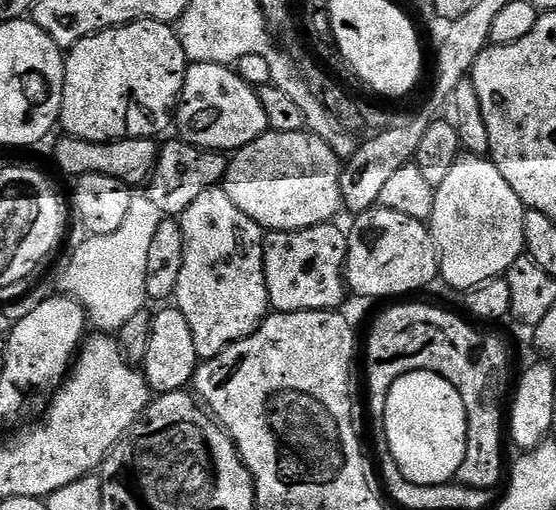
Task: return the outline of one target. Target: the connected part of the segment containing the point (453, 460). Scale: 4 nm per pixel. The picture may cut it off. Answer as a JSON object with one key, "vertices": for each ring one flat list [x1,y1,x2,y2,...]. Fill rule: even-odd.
{"vertices":[[410,372,393,382,381,416,389,449,401,473,418,487,442,488,456,478,466,451,466,409,461,394,443,376]]}

